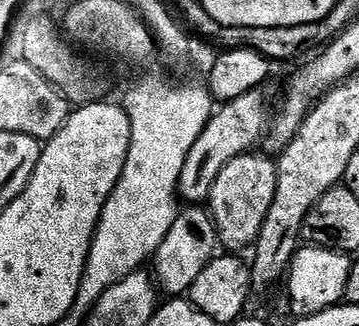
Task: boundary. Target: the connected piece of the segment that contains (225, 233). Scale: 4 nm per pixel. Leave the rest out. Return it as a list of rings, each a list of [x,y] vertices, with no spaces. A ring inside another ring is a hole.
[[[247,153],[241,158],[230,160],[226,168],[214,180],[214,188],[210,192],[206,206],[212,215],[212,224],[221,247],[228,252],[244,252],[253,245],[256,237],[262,232],[262,224],[266,220],[266,212],[270,212],[270,204],[274,204],[276,191],[276,162],[263,162]]]

